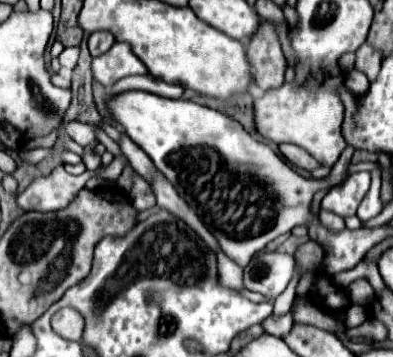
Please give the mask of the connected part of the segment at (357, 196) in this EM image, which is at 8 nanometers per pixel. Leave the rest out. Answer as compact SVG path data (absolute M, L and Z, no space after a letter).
M368 171L352 173L342 181L342 185L336 185L326 193L326 197L322 199L322 207L340 217L356 215L356 209L364 199L364 195L368 193L368 189L370 189L370 173Z

